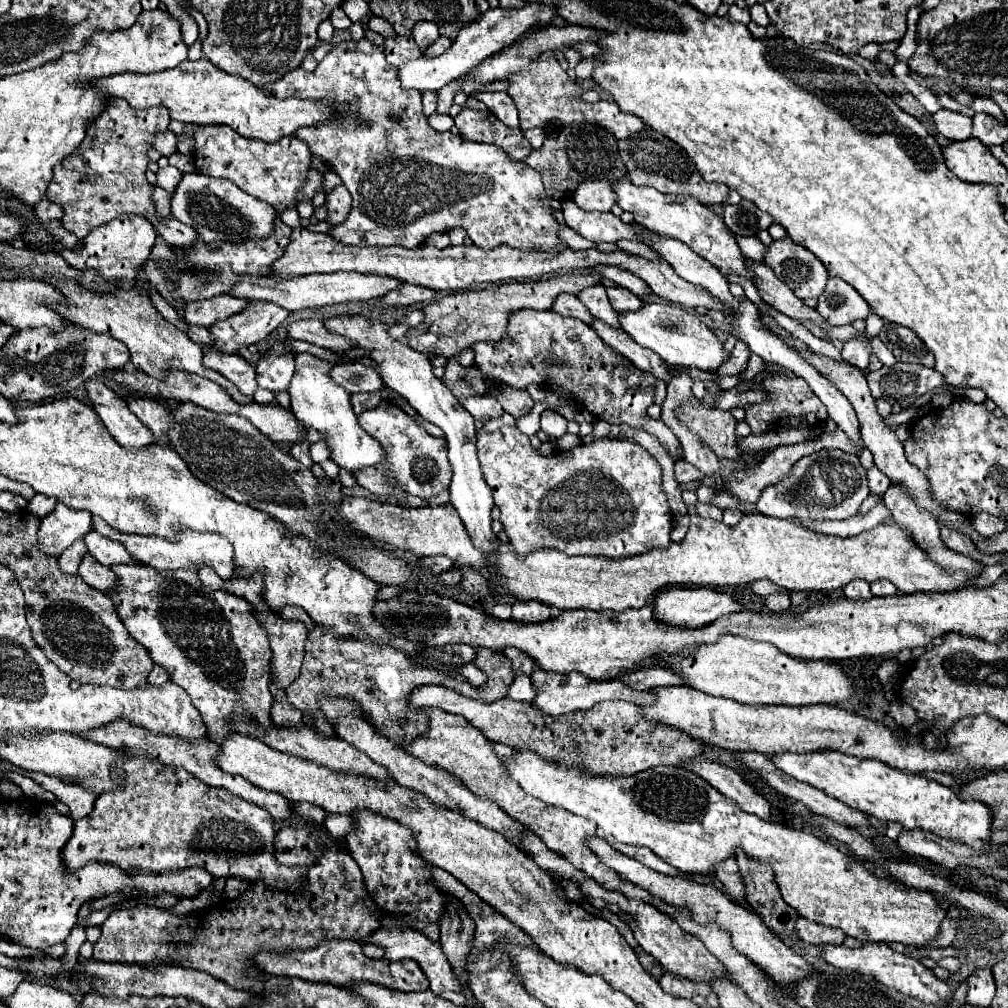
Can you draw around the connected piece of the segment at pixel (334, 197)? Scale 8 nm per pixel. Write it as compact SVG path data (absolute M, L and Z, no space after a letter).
M342 184L332 188L332 190L328 190L324 206L328 208L326 222L340 224L342 220L346 220L346 216L350 212L350 192L346 192L346 188Z

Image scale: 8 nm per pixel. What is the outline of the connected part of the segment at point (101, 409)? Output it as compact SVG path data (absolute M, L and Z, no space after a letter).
M88 380L86 392L92 408L102 418L108 432L118 440L118 444L124 448L142 448L154 442L150 430L128 410L126 400L114 394L102 380Z

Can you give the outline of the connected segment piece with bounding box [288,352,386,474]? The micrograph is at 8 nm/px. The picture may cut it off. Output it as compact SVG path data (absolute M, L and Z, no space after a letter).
M308 352L294 354L294 358L296 358L296 372L294 372L290 388L288 388L294 416L298 416L298 420L302 424L318 428L320 432L328 434L324 440L330 446L330 458L340 468L346 468L348 472L354 474L358 468L380 464L386 454L382 452L382 446L378 444L378 440L374 440L358 424L356 414L350 404L350 392L346 392L342 386L332 382L332 378L330 378L332 364L312 356Z

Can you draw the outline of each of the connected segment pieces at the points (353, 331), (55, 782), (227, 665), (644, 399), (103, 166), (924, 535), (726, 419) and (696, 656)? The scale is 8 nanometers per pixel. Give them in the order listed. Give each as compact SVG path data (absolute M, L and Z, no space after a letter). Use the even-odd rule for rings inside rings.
M338 314L332 318L324 320L324 326L328 332L340 334L352 342L354 348L362 348L368 352L368 356L376 362L376 372L382 378L382 382L398 392L402 398L408 398L410 406L428 422L436 424L448 442L448 462L452 468L452 482L448 486L450 492L450 504L458 510L470 538L482 552L492 552L494 544L490 542L492 528L490 528L490 510L494 506L492 492L488 484L482 480L480 464L476 458L476 428L474 428L474 418L472 414L456 400L456 396L432 374L430 358L408 344L390 338L390 326L382 324L380 320L368 320L364 316L356 314Z
M22 768L18 770L18 774L32 778L44 790L52 792L60 802L64 802L70 808L70 818L72 820L80 820L80 818L84 818L86 814L92 812L96 796L88 788L84 788L80 784L64 784L60 778L52 778L52 776L38 774L38 772L28 772L28 770L22 770Z
M118 564L114 568L110 566L110 570L116 574L118 584L114 590L108 590L106 596L114 602L114 608L128 634L134 636L134 640L150 652L152 662L162 666L174 684L182 686L188 692L214 742L220 744L220 738L232 732L228 726L230 714L250 712L250 716L254 716L258 724L272 724L272 694L268 690L272 650L268 632L256 620L252 604L228 590L210 590L208 586L202 586L196 570L158 572L142 564Z
M516 310L508 318L506 334L498 342L478 342L472 346L476 354L478 368L490 378L508 384L516 390L524 390L528 384L544 384L544 386L560 386L572 394L572 398L584 406L598 420L606 420L608 424L628 424L638 430L646 430L656 436L664 448L668 448L674 460L682 458L682 448L672 430L662 422L648 416L648 406L654 402L654 382L656 378L648 372L638 370L626 356L614 352L608 344L600 340L600 336L588 328L588 324L558 316L552 310L534 312L534 310ZM546 352L550 358L550 366L558 364L566 370L556 372L540 372L544 366L536 362L536 358ZM524 364L532 364L528 370L520 370ZM642 386L648 386L648 392L640 392ZM632 388L632 390L626 390Z
M108 98L106 108L98 118L90 120L86 126L86 138L82 144L62 160L53 170L53 177L46 190L46 198L60 204L64 210L62 226L74 232L82 240L92 228L102 226L120 216L146 216L156 234L172 246L188 246L196 240L194 228L182 224L176 218L162 218L152 202L154 186L146 180L144 172L148 166L146 152L152 148L156 134L166 132L170 124L170 114L166 108L130 108L122 98Z
M890 484L890 488L888 488L886 494L884 494L884 504L890 508L894 522L896 522L898 526L906 528L906 530L912 534L912 538L918 540L920 548L924 548L924 550L928 552L928 556L930 556L936 564L940 564L940 566L946 568L946 570L968 570L968 572L972 572L972 574L978 574L978 572L980 572L982 566L980 566L976 560L972 560L972 558L968 558L968 556L964 556L964 554L960 554L960 552L954 552L954 550L950 550L950 548L944 546L944 542L940 540L938 520L932 516L932 512L924 512L922 508L918 508L918 504L914 504L914 498L910 498L910 494L906 492L906 488L904 488L902 484Z
M684 404L678 410L680 422L688 426L692 432L696 432L704 444L708 444L718 458L738 460L740 450L736 448L738 436L734 436L736 422L730 412L722 412L716 408L704 408L704 406L688 406Z
M722 636L712 644L686 648L674 656L662 654L660 666L678 672L682 680L700 692L724 696L742 704L838 704L854 694L852 680L828 660L800 660L770 642L758 642L742 636Z

